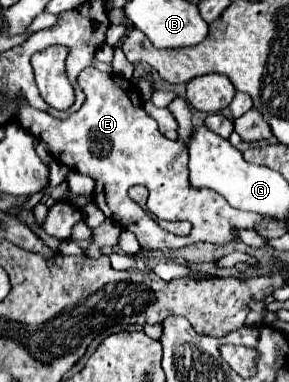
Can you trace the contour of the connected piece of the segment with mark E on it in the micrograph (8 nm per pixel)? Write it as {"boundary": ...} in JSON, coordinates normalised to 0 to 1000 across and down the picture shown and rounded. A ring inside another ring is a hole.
{"boundary":[[[325,178],[325,188],[298,183],[291,204],[270,204],[270,215],[304,246],[304,283],[277,283],[228,314],[194,314],[90,272],[90,257],[62,246],[55,319],[76,325],[76,335],[118,361],[159,372],[180,414],[291,461],[311,461],[332,476],[318,513],[325,534],[367,560],[367,571],[415,581],[415,592],[450,602],[498,654],[630,649],[692,628],[782,639],[817,628],[803,618],[803,597],[879,597],[886,581],[907,576],[907,565],[879,555],[837,555],[789,539],[782,518],[754,513],[754,503],[727,492],[671,492],[657,482],[644,377],[581,366],[547,346],[540,314],[491,283],[498,267],[450,209],[388,188],[360,194]],[[464,482],[491,482],[519,497],[519,555],[567,576],[651,576],[664,586],[664,607],[651,618],[609,618],[561,602],[540,576],[443,518],[443,492]]]}

